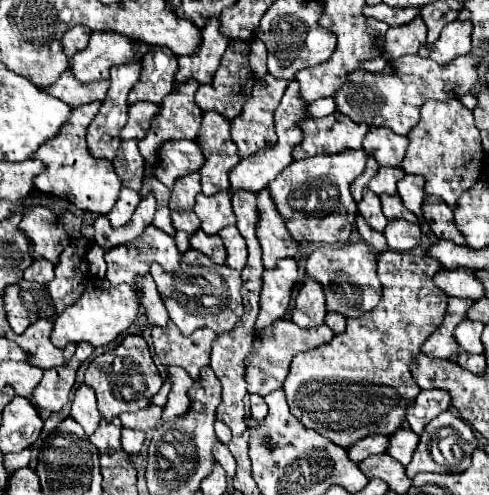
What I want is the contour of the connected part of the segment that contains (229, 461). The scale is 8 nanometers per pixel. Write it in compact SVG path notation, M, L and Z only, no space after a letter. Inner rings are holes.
M217 441L215 447L213 447L213 457L215 457L215 461L227 471L229 477L235 477L235 459L233 459L233 455L229 453L227 445L223 445L223 443Z

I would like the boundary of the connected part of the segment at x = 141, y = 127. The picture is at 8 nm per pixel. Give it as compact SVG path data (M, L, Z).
M139 101L129 107L129 121L121 129L121 139L143 139L153 123L153 117L161 111L161 105Z

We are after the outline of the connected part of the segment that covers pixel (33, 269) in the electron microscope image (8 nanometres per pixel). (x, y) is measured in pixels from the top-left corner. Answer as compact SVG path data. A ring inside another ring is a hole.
M37 259L33 261L31 267L25 269L25 279L27 281L35 281L35 283L49 283L55 277L53 273L53 263L45 261L45 259Z

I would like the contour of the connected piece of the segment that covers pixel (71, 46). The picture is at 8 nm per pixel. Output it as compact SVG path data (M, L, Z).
M76 25L69 29L61 40L65 55L71 59L77 51L83 51L87 47L87 41L89 41L91 33L92 31L89 31L89 28L84 25Z

